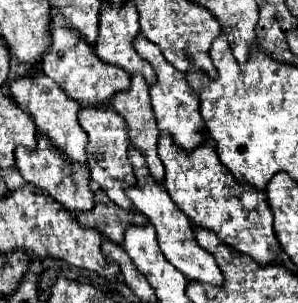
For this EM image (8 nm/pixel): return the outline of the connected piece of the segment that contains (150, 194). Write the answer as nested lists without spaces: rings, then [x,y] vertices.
[[[130,146],[128,158],[130,158],[130,164],[134,168],[136,184],[134,186],[126,186],[126,196],[132,200],[134,208],[138,212],[142,212],[150,220],[150,224],[154,224],[154,228],[158,232],[158,244],[160,244],[166,260],[172,262],[172,266],[176,266],[188,280],[198,280],[198,282],[204,282],[204,284],[220,286],[224,282],[224,278],[220,274],[220,268],[218,268],[216,260],[212,258],[212,254],[208,254],[204,248],[200,248],[198,242],[194,240],[194,230],[192,230],[192,224],[186,218],[186,214],[182,214],[182,210],[172,202],[172,198],[170,198],[168,190],[164,188],[164,184],[156,182],[150,176],[146,160],[140,154],[138,148]]]

